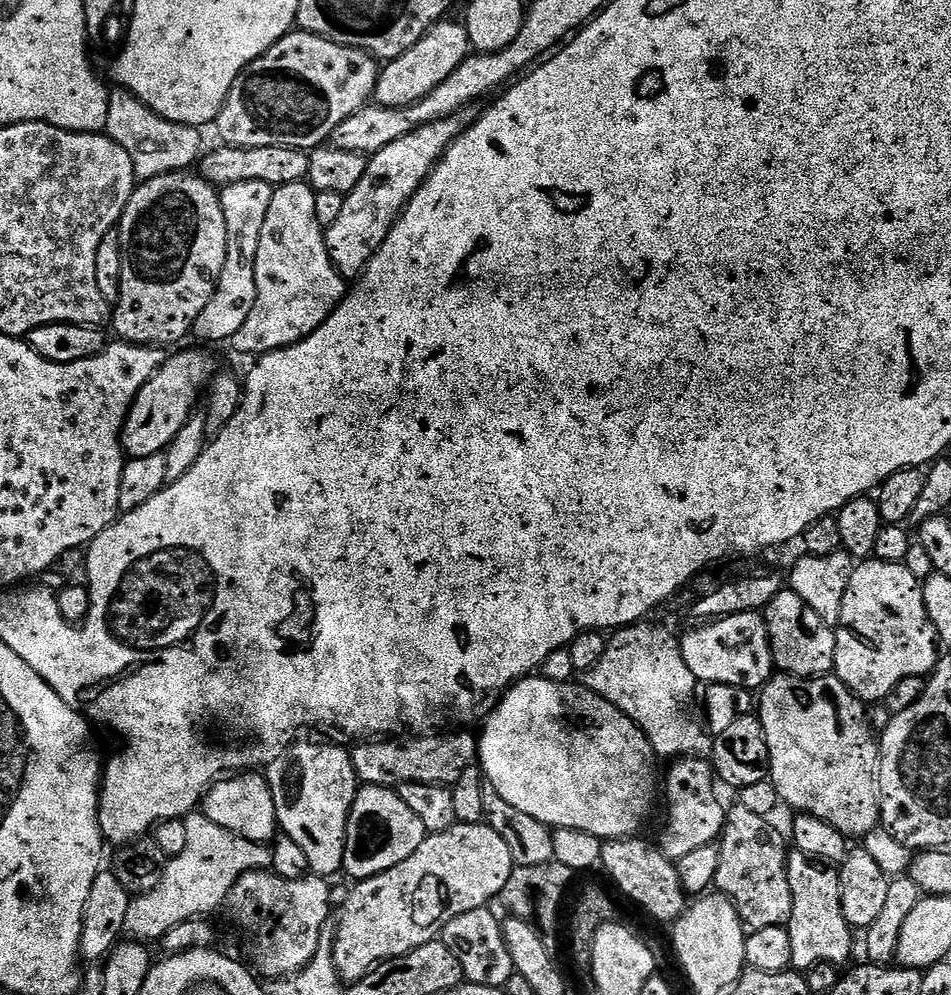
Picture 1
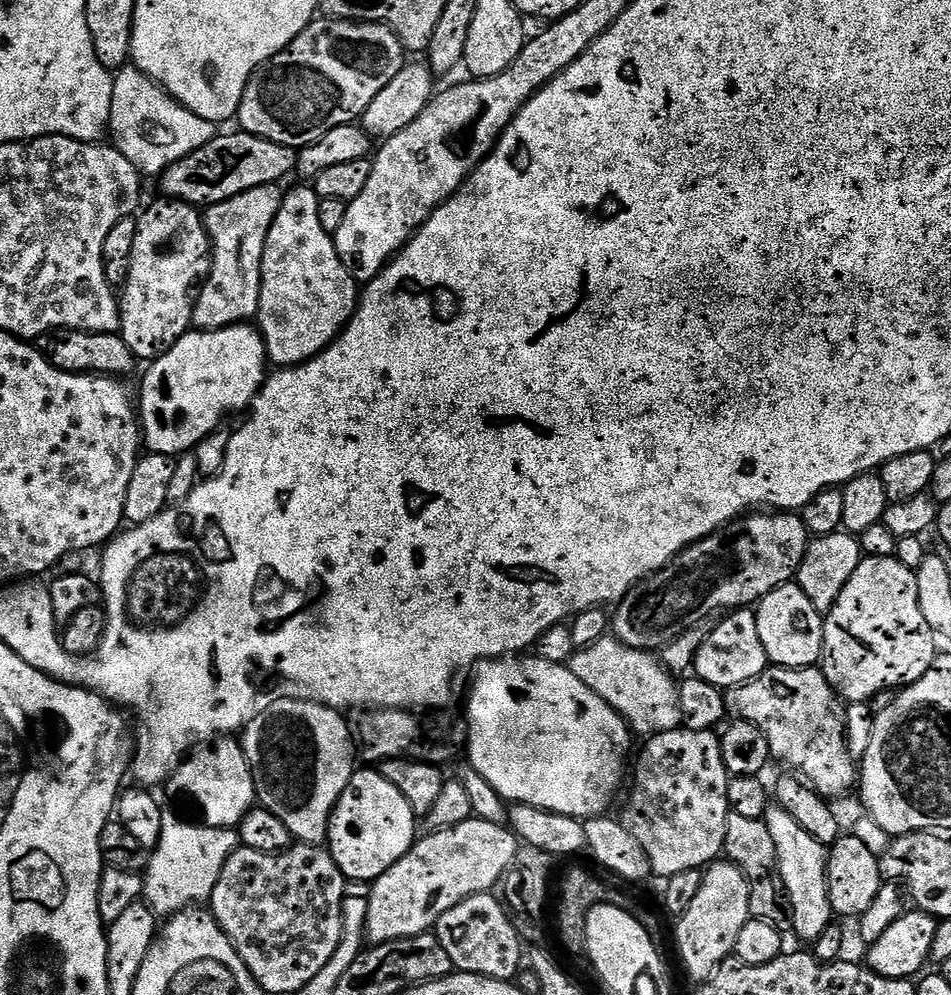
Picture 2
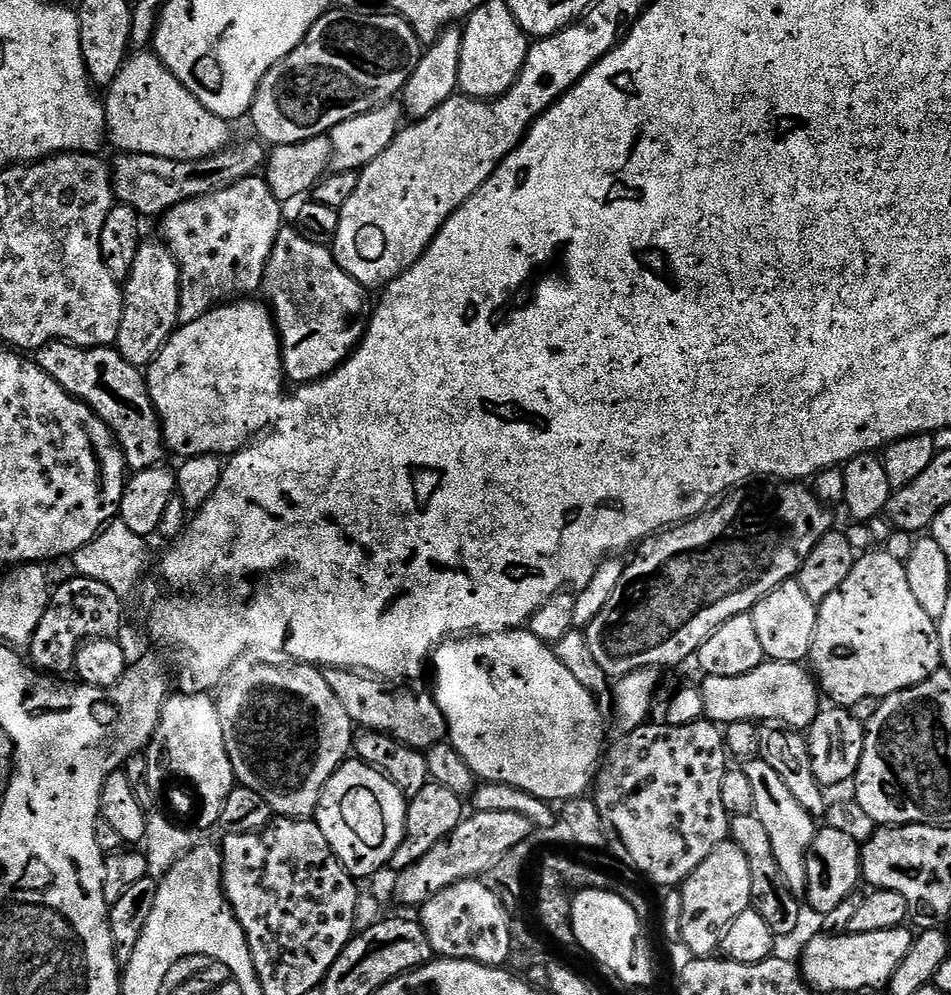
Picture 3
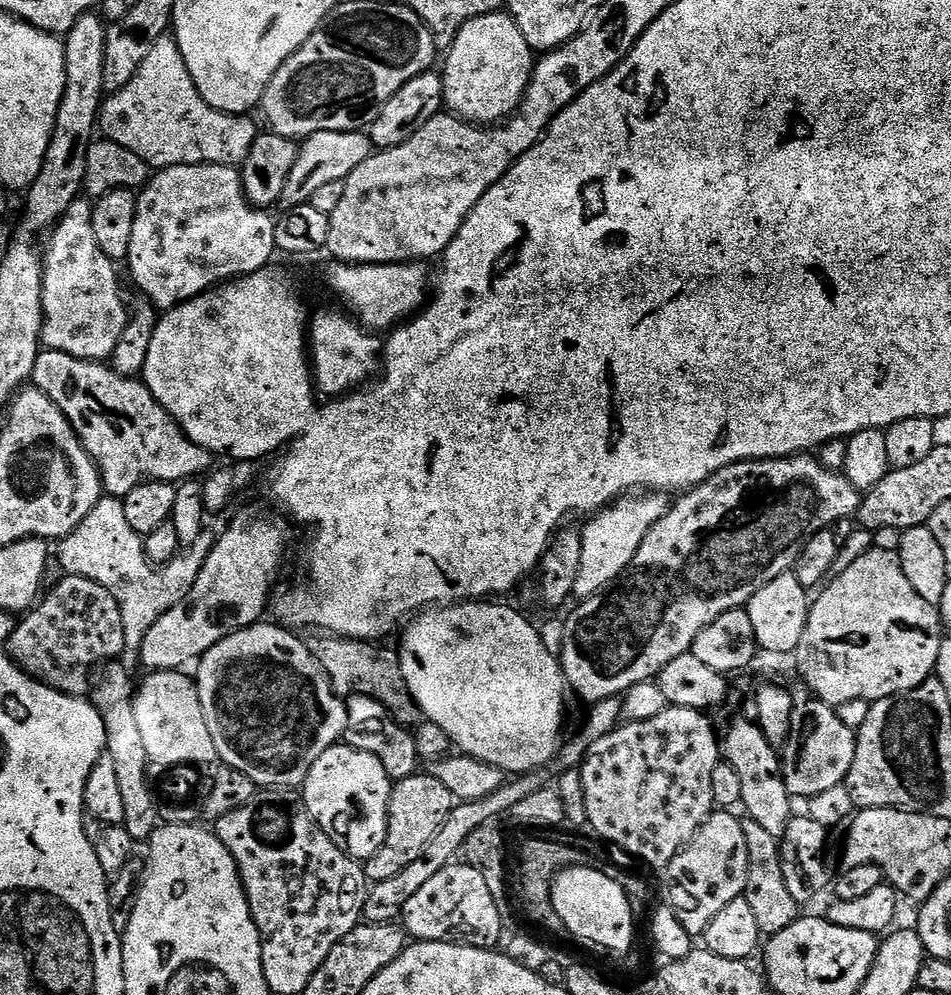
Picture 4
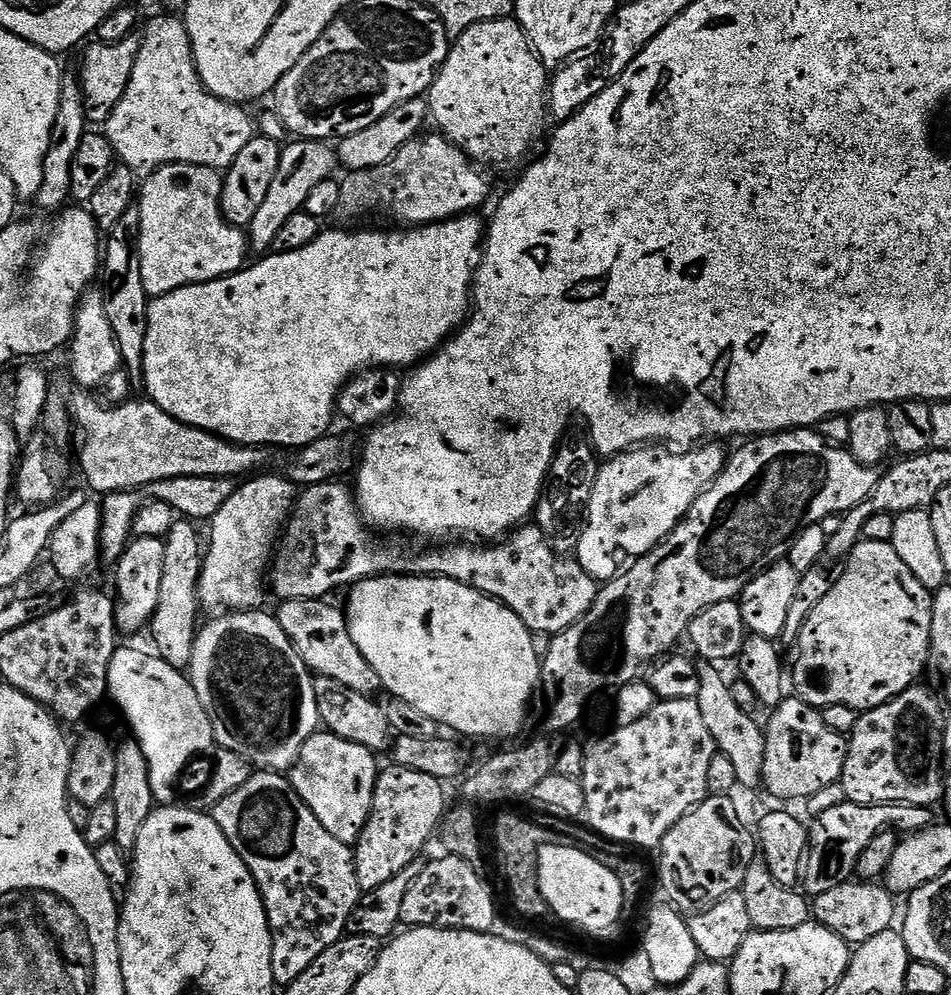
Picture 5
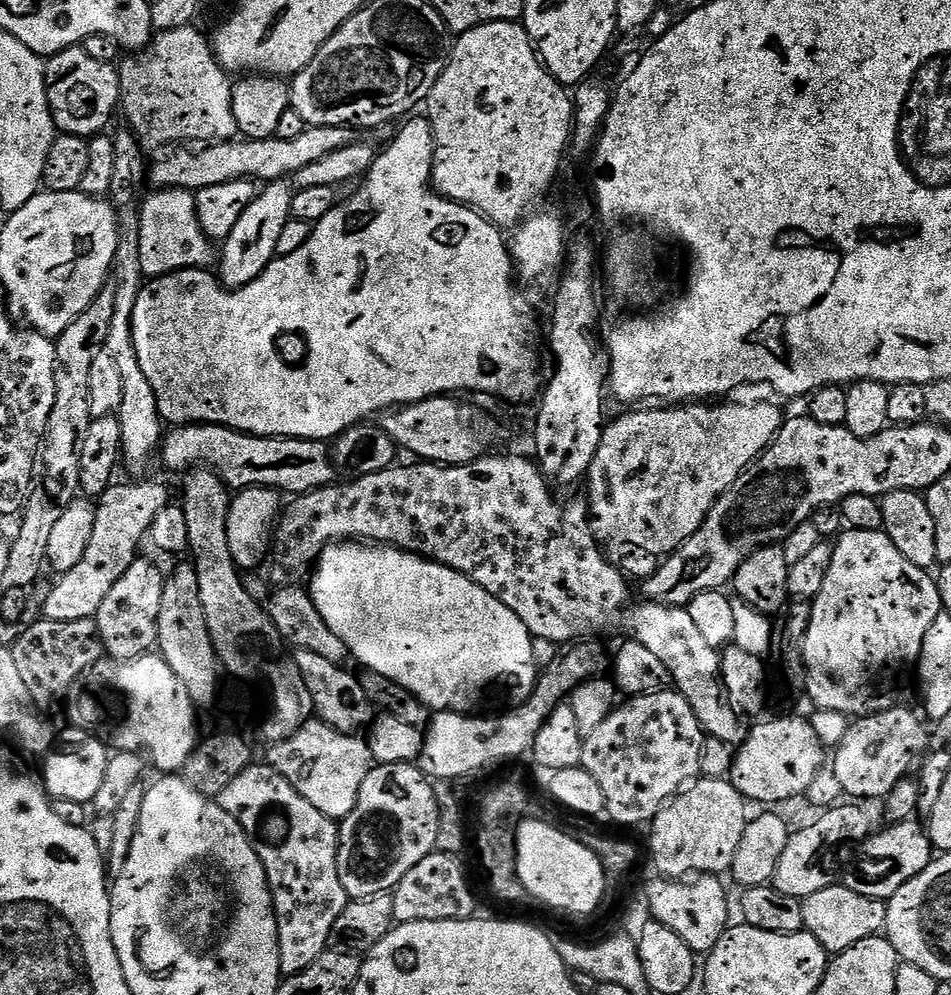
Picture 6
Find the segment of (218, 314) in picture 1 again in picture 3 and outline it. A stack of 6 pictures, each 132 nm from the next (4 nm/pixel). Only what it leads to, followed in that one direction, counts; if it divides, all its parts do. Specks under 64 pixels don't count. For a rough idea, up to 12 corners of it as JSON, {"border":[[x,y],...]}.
{"border":[[263,175],[164,213],[180,324],[261,291],[282,227]]}

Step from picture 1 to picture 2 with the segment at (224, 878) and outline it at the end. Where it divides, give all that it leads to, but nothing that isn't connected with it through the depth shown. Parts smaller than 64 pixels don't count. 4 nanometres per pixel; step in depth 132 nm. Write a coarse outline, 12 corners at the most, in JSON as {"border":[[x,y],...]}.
{"border":[[171,810],[144,869],[157,917],[211,901],[236,828]]}

